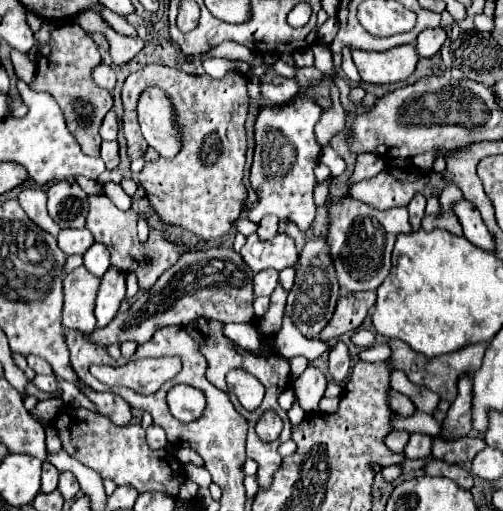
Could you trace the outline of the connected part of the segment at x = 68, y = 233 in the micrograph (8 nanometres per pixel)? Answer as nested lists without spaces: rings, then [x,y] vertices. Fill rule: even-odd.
[[[60,230],[58,234],[58,246],[70,256],[70,254],[84,254],[94,244],[94,238],[90,230]]]

